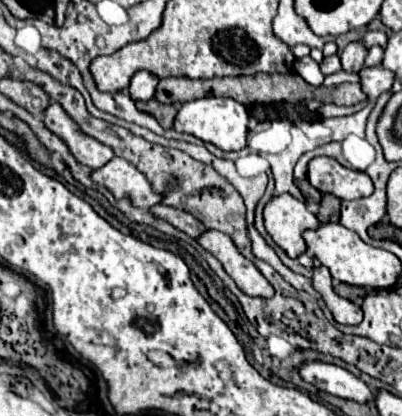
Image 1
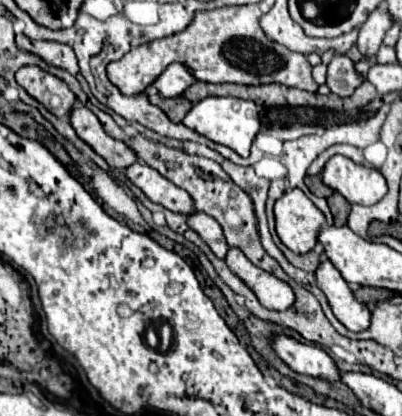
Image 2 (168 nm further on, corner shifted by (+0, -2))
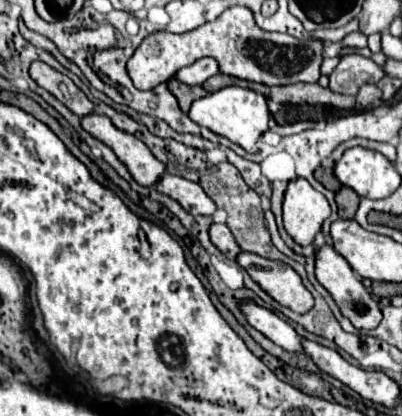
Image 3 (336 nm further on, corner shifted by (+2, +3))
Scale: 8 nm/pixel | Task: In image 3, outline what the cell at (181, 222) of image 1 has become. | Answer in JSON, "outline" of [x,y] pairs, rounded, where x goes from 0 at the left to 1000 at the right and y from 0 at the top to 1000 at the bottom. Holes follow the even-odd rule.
{"outline":[[[527,536],[522,550],[522,579],[567,618],[567,623],[582,623],[592,608],[597,608],[597,594],[587,589],[572,550],[557,541],[557,536]]]}

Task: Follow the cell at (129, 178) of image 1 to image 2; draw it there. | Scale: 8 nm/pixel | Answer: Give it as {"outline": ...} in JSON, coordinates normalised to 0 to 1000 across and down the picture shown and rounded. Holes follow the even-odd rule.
{"outline":[[[343,389],[343,399],[323,399],[323,409],[313,409],[313,423],[388,490],[428,505],[428,510],[448,510],[448,514],[483,514],[483,486],[473,476],[473,466],[453,452],[443,452],[438,442],[428,442],[423,433],[413,433],[398,413],[388,413],[383,404],[373,404],[368,394]]]}

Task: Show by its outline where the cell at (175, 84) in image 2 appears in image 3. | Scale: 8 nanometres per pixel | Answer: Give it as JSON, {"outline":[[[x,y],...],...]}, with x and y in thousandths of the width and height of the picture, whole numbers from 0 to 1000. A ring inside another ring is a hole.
{"outline":[[[507,137],[507,142],[493,142],[493,147],[483,147],[478,156],[468,156],[458,166],[443,166],[433,190],[443,200],[458,200],[458,204],[478,209],[478,204],[502,204],[512,190],[522,190],[522,185],[532,185],[542,175],[547,175],[542,151],[532,142],[522,142],[522,137]]]}

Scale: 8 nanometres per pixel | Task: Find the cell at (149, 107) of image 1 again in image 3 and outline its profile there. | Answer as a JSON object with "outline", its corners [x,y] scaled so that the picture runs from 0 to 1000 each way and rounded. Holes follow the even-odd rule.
{"outline":[[[418,195],[413,200],[418,204],[418,214],[423,214],[423,224],[443,238],[443,252],[448,252],[448,267],[453,272],[463,272],[468,262],[473,262],[473,252],[478,252],[478,243],[488,238],[488,228],[478,224],[478,209],[468,209],[468,204],[448,204],[443,195]]]}

